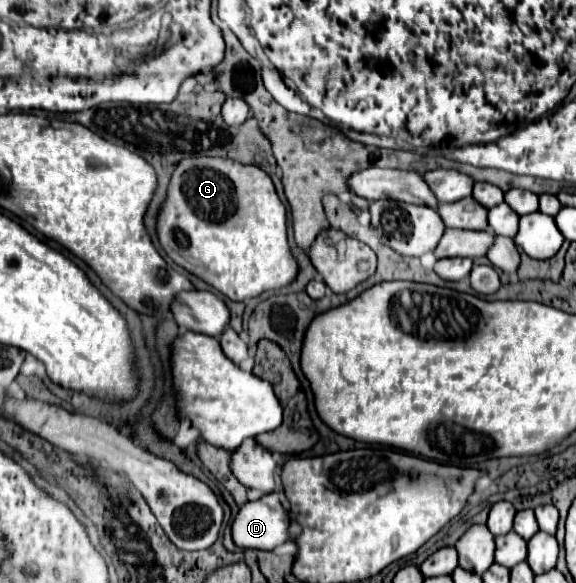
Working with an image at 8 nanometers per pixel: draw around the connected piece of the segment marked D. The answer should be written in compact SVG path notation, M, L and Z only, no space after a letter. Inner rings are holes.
M277 493L245 503L233 521L233 541L243 549L273 551L289 539L289 515Z

